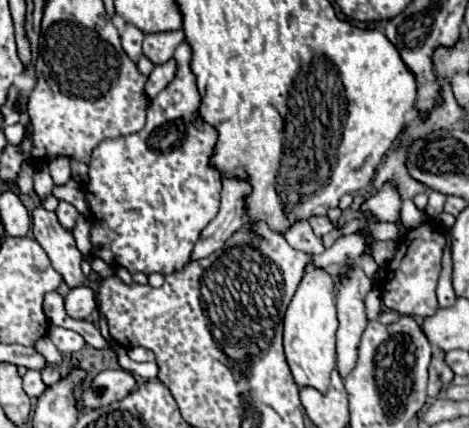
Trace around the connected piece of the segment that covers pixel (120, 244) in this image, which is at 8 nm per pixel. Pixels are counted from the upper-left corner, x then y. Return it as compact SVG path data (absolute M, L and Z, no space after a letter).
M184 41L174 51L174 61L178 65L176 77L166 85L166 89L150 103L146 125L142 131L128 137L104 139L92 153L90 181L86 185L86 201L92 211L92 255L100 257L108 265L122 265L132 275L142 271L150 273L174 273L184 269L190 261L194 243L200 231L214 219L220 203L220 173L208 165L212 149L216 145L218 133L214 127L198 117L200 93L196 87L194 73L190 71L192 51Z

